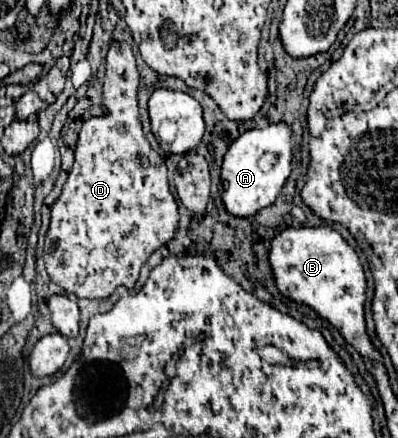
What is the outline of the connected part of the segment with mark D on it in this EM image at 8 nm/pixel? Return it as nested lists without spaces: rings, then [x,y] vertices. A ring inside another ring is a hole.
[[[115,41],[107,53],[107,73],[103,83],[103,115],[87,119],[81,127],[75,163],[63,185],[61,197],[51,207],[51,225],[45,237],[45,267],[49,279],[85,299],[107,299],[119,285],[133,287],[139,269],[153,251],[173,239],[179,227],[179,207],[169,189],[167,165],[163,157],[149,145],[137,107],[139,71],[129,43]]]

